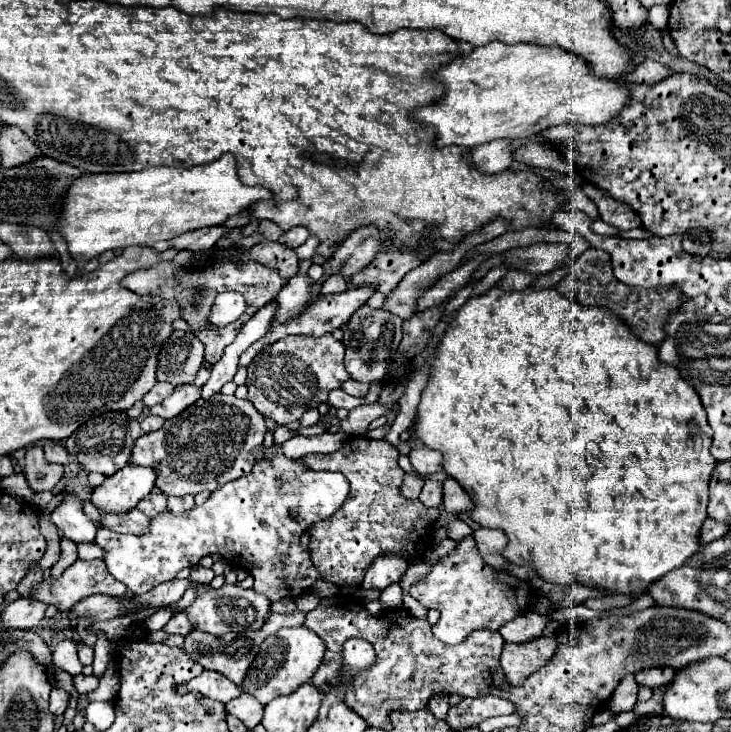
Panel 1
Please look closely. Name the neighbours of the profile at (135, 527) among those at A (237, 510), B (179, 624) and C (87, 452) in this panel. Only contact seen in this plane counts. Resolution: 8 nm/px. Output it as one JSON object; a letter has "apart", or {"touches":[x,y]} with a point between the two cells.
{"A":{"touches":[128,533]},"B":"apart","C":"apart"}

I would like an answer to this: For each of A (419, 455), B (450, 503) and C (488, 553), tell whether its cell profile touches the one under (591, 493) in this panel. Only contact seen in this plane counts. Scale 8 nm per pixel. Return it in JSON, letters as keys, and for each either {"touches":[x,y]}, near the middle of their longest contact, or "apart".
{"A":{"touches":[430,448]},"B":{"touches":[465,491]},"C":{"touches":[506,543]}}

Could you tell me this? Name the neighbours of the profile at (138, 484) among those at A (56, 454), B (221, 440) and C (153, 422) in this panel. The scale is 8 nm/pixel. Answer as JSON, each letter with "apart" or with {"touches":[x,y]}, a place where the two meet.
{"A":"apart","B":{"touches":[147,465]},"C":"apart"}

